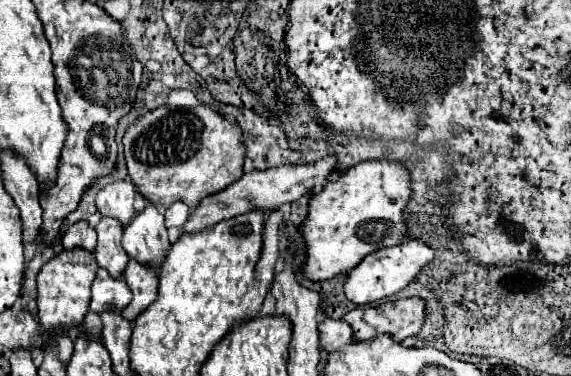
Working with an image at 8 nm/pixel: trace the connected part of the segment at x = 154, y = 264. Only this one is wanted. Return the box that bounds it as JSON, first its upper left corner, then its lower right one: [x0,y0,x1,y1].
[122,202,170,272]

